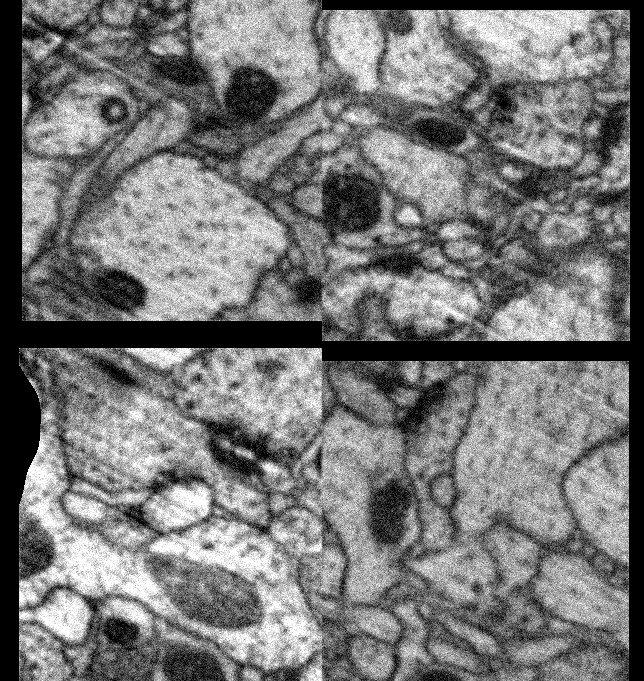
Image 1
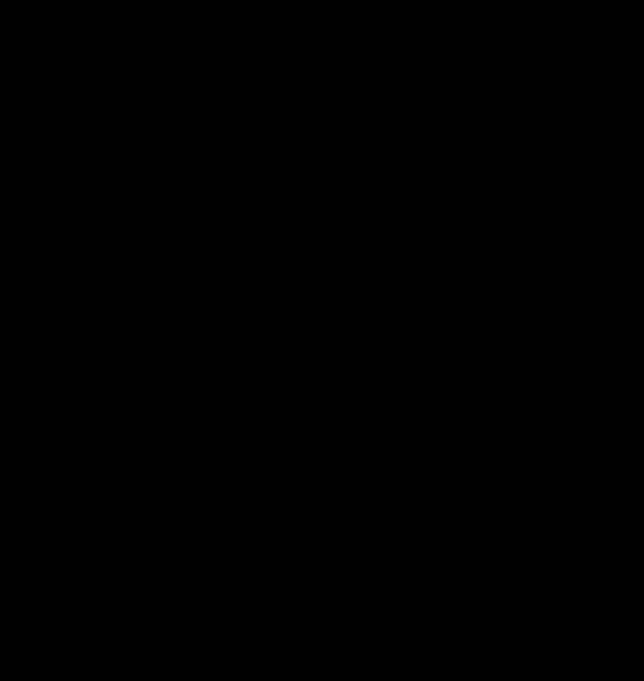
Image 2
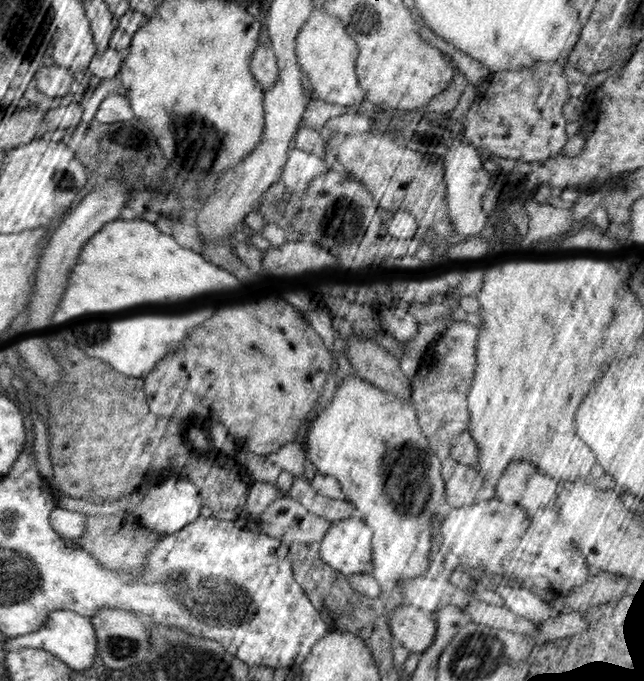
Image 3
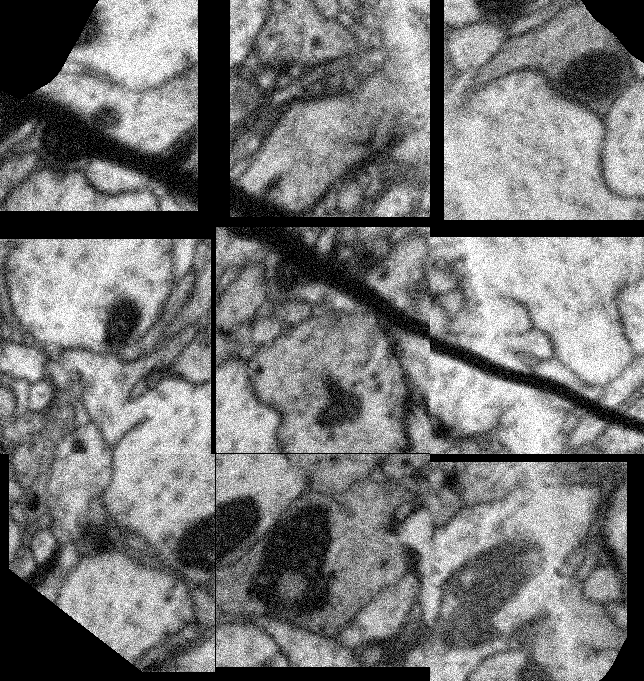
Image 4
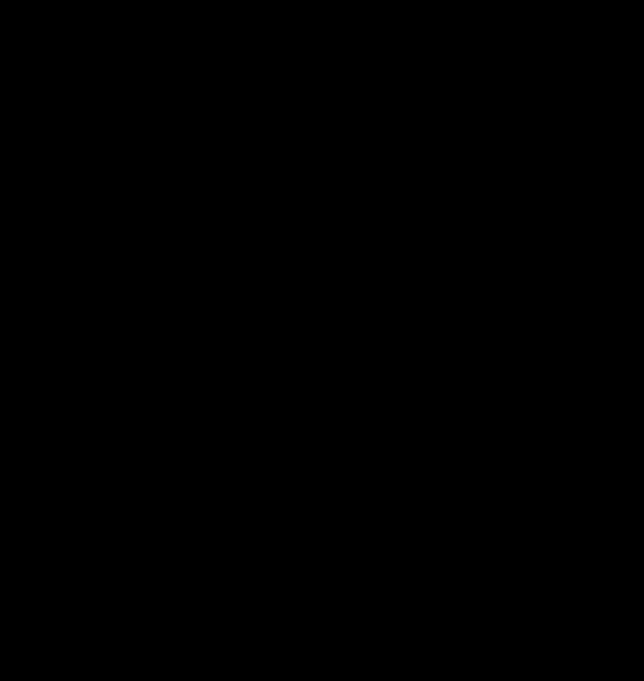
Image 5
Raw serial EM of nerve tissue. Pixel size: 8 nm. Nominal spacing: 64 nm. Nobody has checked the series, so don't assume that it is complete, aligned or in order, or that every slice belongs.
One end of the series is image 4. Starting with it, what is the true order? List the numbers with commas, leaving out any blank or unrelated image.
4, 1, 3

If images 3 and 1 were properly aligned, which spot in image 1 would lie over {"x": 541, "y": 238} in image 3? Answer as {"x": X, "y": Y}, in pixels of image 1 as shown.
{"x": 546, "y": 244}

